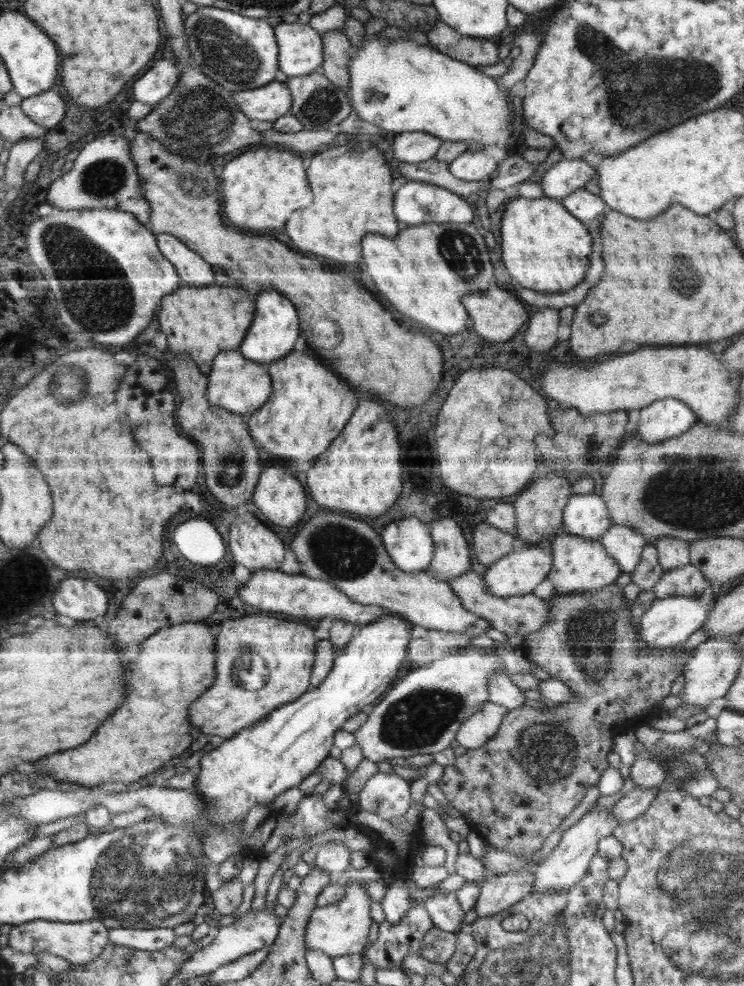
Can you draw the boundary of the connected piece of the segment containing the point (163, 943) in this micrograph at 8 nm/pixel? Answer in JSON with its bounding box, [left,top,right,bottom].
[110,928,176,951]

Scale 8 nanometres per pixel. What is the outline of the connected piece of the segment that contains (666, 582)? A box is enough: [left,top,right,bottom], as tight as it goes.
[651,565,710,599]

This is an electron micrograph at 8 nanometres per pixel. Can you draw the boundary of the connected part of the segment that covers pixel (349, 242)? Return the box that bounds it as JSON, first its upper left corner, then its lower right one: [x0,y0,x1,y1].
[284,146,400,276]

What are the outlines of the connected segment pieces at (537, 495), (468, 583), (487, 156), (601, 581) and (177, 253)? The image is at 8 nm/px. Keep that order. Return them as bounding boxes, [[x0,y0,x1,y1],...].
[[513,472,572,546],[448,570,550,636],[449,150,499,181],[547,534,622,594],[156,233,214,286]]

